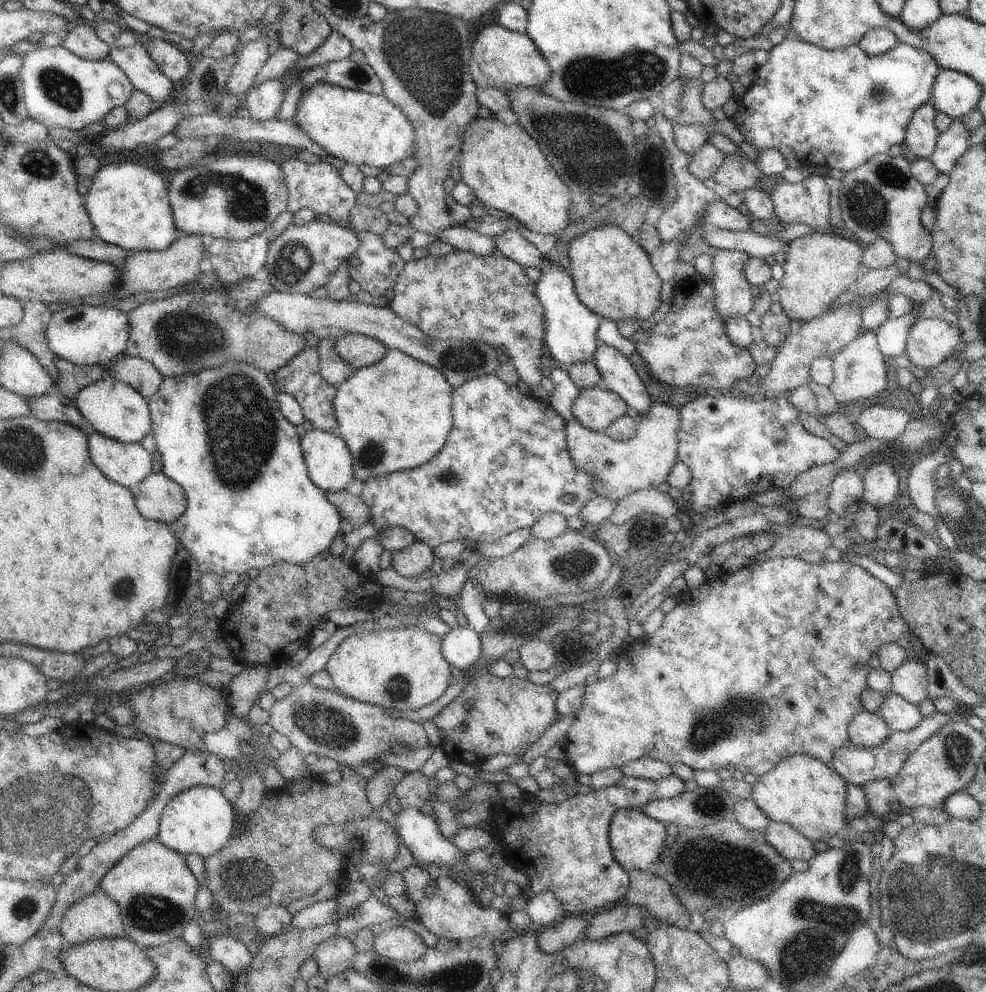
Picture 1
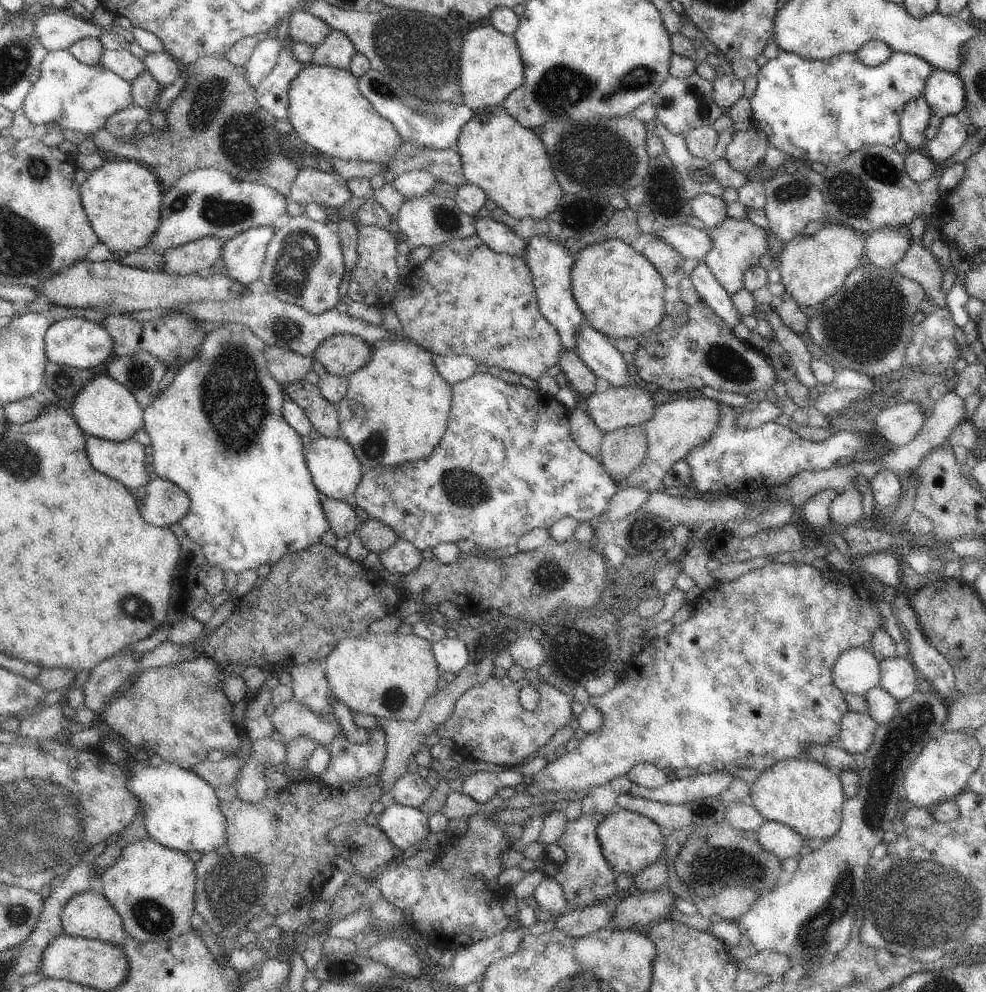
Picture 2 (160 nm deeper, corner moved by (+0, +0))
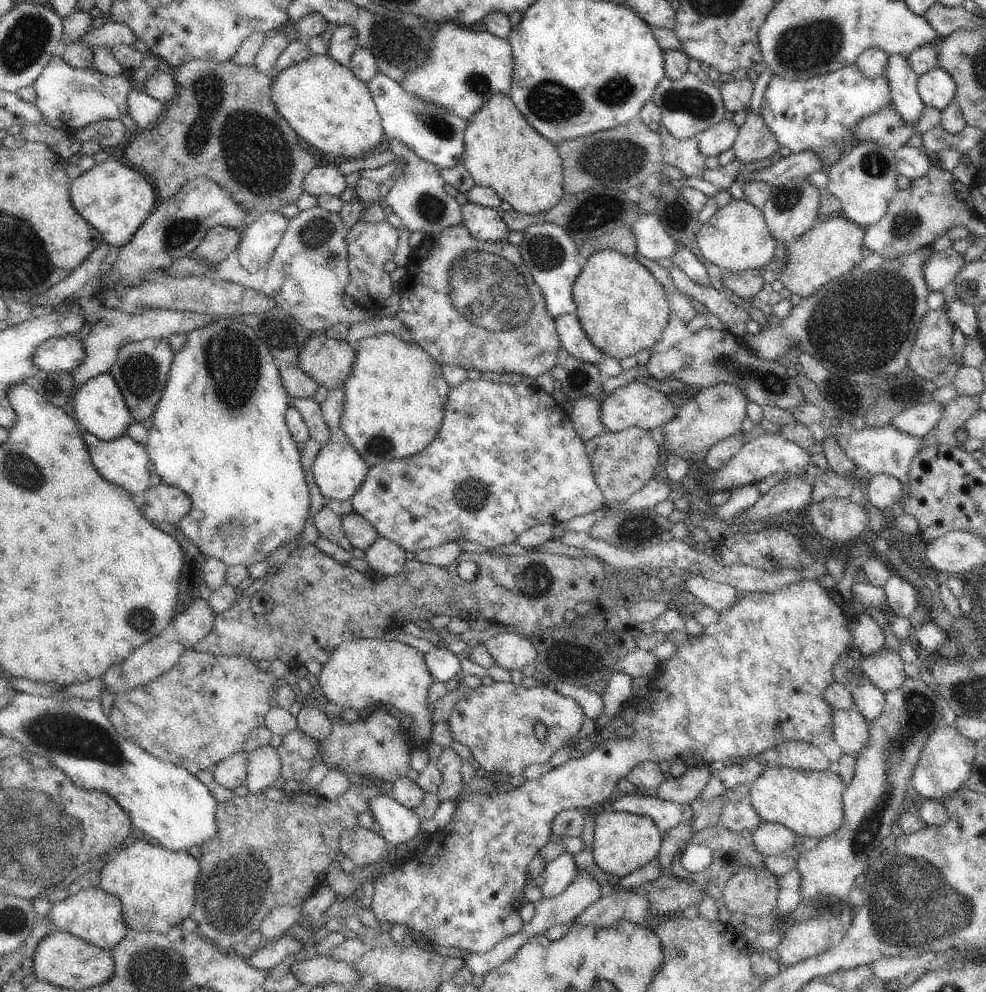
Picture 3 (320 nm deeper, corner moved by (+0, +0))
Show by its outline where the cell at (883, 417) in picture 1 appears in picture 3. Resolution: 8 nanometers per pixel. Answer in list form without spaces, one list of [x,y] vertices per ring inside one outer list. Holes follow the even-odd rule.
[[[930,399],[928,402],[907,408],[891,420],[890,426],[913,437],[924,437],[936,429],[945,406]]]

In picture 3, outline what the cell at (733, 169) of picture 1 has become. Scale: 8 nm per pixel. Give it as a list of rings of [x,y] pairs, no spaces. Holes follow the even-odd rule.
[[[749,108],[745,123],[739,127],[739,135],[732,148],[735,158],[745,165],[748,162],[764,160],[779,148],[776,135],[765,123],[761,108],[758,113]]]

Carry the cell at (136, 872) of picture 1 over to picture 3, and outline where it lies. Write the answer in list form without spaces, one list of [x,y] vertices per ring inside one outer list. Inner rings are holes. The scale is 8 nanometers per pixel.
[[[139,836],[131,846],[120,850],[104,865],[98,887],[120,899],[122,918],[129,929],[167,933],[171,928],[182,925],[186,917],[190,916],[195,903],[195,886],[200,871],[199,861],[188,851],[171,851],[162,845],[155,846],[154,841]]]

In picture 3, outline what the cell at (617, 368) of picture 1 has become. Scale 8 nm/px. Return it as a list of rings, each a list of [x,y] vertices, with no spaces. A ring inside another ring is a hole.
[[[568,313],[555,320],[555,327],[561,338],[561,344],[572,356],[599,364],[604,361],[604,354],[592,344],[587,334],[582,330],[577,313]]]

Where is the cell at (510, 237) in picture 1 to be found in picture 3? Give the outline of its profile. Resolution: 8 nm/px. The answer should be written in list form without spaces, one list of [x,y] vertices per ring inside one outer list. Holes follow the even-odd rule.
[[[470,201],[461,206],[463,225],[478,240],[495,243],[508,237],[508,227],[498,211]]]

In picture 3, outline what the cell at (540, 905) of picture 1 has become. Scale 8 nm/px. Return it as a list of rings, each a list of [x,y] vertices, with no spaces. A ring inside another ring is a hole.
[[[568,852],[547,862],[542,874],[544,884],[541,889],[544,898],[549,899],[562,894],[572,884],[578,873],[573,854]]]

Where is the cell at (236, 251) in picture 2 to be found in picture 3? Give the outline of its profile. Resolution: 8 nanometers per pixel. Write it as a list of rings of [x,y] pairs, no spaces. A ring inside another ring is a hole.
[[[264,213],[243,230],[236,251],[239,263],[246,272],[254,274],[266,266],[288,225],[289,218],[282,213]]]

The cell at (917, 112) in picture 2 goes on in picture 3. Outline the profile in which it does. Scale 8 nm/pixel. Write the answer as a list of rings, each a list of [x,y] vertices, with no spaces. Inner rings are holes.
[[[897,54],[889,58],[885,74],[895,109],[901,114],[905,123],[915,128],[925,106],[918,94],[918,74],[913,71],[907,57]]]

